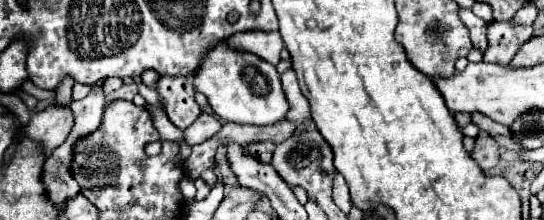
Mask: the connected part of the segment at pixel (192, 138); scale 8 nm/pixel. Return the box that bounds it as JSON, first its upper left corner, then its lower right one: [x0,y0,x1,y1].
[185,112,223,146]

